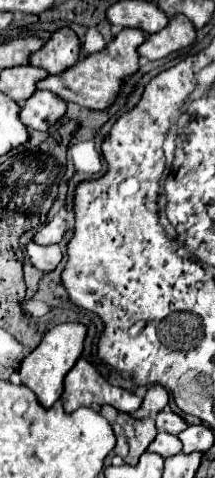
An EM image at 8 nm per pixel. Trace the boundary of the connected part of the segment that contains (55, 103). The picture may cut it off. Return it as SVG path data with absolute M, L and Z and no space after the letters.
M36 91L22 103L20 121L36 131L48 131L66 113L66 103L50 91Z

